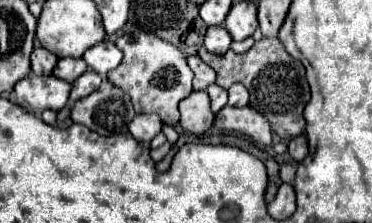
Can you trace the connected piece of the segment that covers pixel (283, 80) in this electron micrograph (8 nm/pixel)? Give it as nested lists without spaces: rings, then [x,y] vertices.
[[[264,37],[262,41],[254,43],[254,47],[244,55],[238,55],[234,51],[226,51],[226,55],[212,55],[204,47],[198,51],[200,59],[210,65],[216,71],[216,83],[224,89],[228,89],[234,83],[246,81],[246,89],[250,91],[250,105],[260,111],[272,125],[272,131],[282,139],[288,141],[290,137],[304,135],[306,133],[306,121],[304,121],[304,107],[310,101],[310,85],[306,79],[304,65],[288,55],[280,39]]]

